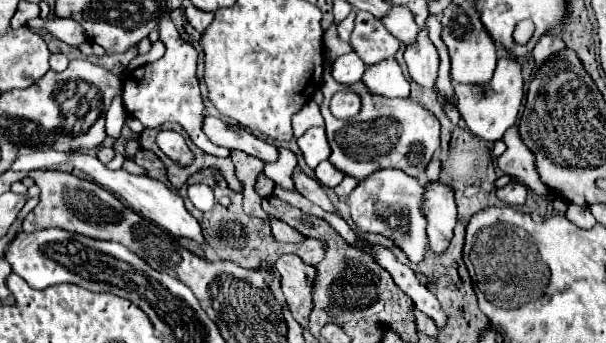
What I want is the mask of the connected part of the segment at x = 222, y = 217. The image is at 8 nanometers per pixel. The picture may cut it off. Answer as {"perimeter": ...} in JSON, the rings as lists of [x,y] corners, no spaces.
{"perimeter":[[[205,169],[205,171],[199,171],[197,175],[193,175],[189,179],[189,183],[195,183],[195,181],[203,181],[203,183],[211,183],[213,191],[215,191],[215,207],[213,211],[209,213],[203,213],[199,209],[193,207],[191,201],[185,201],[185,207],[187,211],[199,221],[201,229],[203,229],[203,237],[205,241],[215,249],[215,253],[221,257],[221,259],[227,259],[227,261],[233,261],[245,269],[257,269],[257,271],[271,271],[275,261],[285,255],[285,253],[297,253],[305,263],[309,265],[317,265],[323,255],[325,255],[325,249],[323,249],[323,243],[317,241],[317,239],[311,239],[307,237],[305,241],[297,243],[297,245],[289,245],[289,243],[281,243],[277,241],[273,235],[271,235],[271,227],[267,221],[263,219],[257,219],[257,217],[249,217],[249,215],[243,215],[243,195],[239,193],[233,193],[225,179],[211,171],[211,169]]]}

